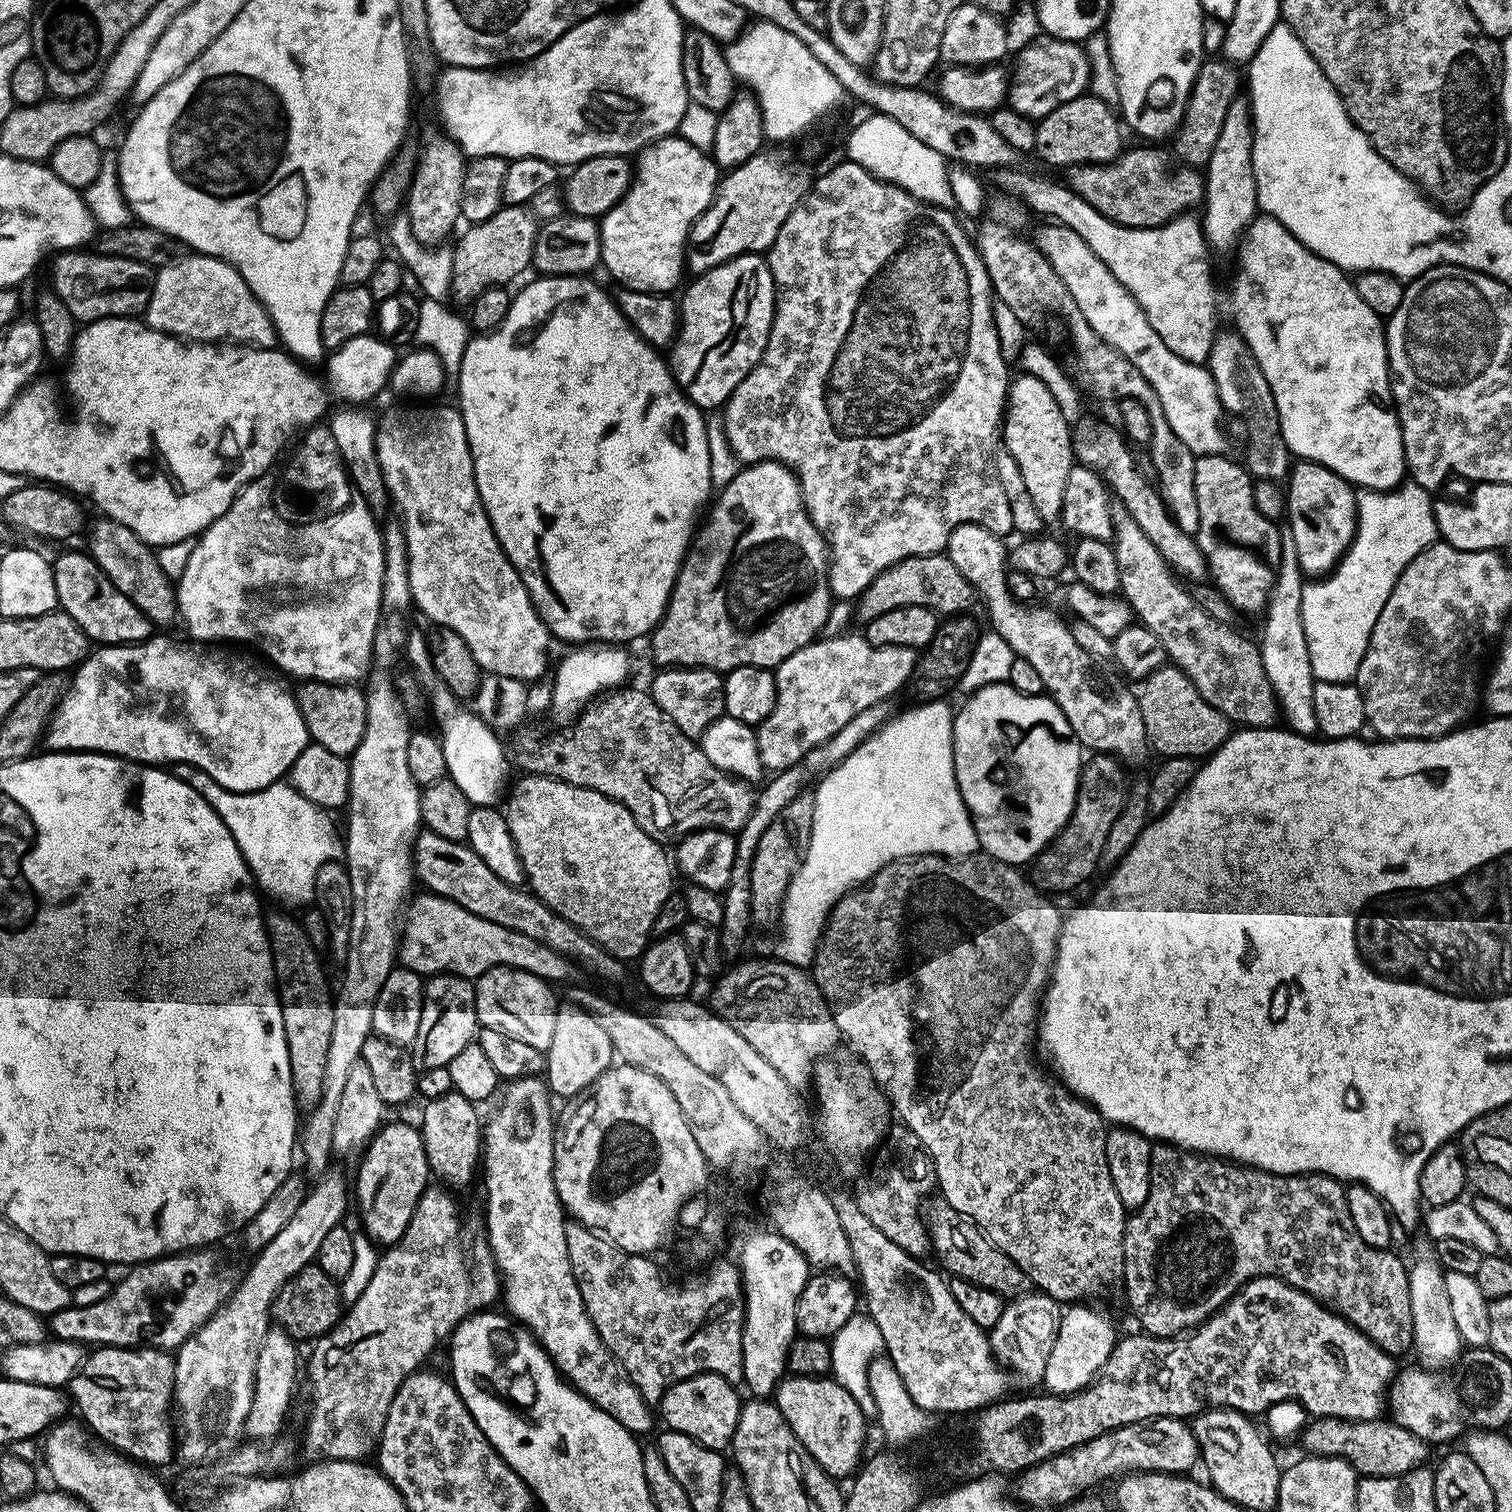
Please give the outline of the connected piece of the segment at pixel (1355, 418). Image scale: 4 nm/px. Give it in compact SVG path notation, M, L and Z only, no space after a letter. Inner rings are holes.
M1257 215L1238 245L1239 252L1240 257L1236 260L1236 277L1232 280L1232 316L1236 319L1234 328L1248 343L1248 349L1254 354L1262 374L1266 374L1266 382L1270 382L1270 390L1274 394L1278 410L1280 433L1289 453L1300 460L1312 460L1334 470L1334 474L1338 474L1360 490L1372 488L1376 492L1391 492L1392 489L1400 487L1406 476L1404 443L1396 409L1389 406L1392 399L1392 382L1388 378L1388 337L1382 318L1374 314L1374 310L1370 310L1370 306L1366 306L1362 298L1358 298L1355 283L1349 279L1344 269L1334 266L1316 252L1310 251L1298 238L1294 238L1294 234L1290 234L1290 230L1286 230L1286 226L1282 226L1282 222L1278 222L1275 216Z

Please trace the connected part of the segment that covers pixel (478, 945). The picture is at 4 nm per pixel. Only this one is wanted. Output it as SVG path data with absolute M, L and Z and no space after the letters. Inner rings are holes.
M423 895L411 901L412 909L410 904L398 941L399 963L422 978L438 976L441 972L479 978L491 968L502 967L521 968L523 972L549 982L564 980L571 974L573 965L550 946L534 938L526 938L526 934L506 926L498 926L486 918L478 918L478 914L470 914L470 910L444 896Z

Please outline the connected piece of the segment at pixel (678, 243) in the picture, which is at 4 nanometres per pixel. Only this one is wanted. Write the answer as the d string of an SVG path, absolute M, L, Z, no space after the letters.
M680 134L664 136L641 148L634 160L634 175L628 193L604 216L599 217L602 254L600 263L625 288L637 288L643 292L671 293L679 289L680 268L685 267L684 245L692 223L712 204L718 187L716 161L696 144L683 140Z

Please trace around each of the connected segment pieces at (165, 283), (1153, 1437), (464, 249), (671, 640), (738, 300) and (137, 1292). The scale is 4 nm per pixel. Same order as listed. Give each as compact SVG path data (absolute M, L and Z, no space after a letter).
M184 254L155 273L146 323L185 342L231 342L254 348L277 347L276 328L260 299L231 264L213 256Z
M1161 1416L1122 1426L1080 1444L1070 1451L1060 1452L1040 1464L1019 1473L1015 1499L1032 1508L1052 1508L1071 1504L1080 1493L1108 1478L1120 1478L1137 1472L1171 1472L1188 1474L1201 1461L1200 1447L1191 1425L1179 1417Z
M502 207L498 214L494 214L494 218L465 229L452 251L453 297L471 302L488 288L511 285L510 282L515 276L520 276L532 268L538 221L527 207Z
M763 460L757 464L741 467L734 482L730 482L730 486L719 489L715 500L711 505L712 517L705 522L704 529L702 524L699 531L695 533L684 561L680 563L680 572L676 575L672 597L668 599L664 617L656 623L656 627L650 633L652 660L660 668L712 668L721 674L733 672L738 666L758 666L774 670L782 661L790 658L790 654L802 650L825 631L834 603L834 597L828 585L830 571L828 544L804 508L804 496L800 493L800 477L791 468L786 467L785 464L779 464L776 460Z
M760 254L735 256L691 282L693 284L688 289L683 289L684 300L682 296L679 301L680 330L666 359L676 385L685 396L701 410L716 410L728 403L738 382L742 382L752 367L760 363L764 348L768 345L772 316L776 312L776 283L772 281L767 259Z
M198 1248L131 1265L127 1269L128 1277L114 1284L102 1302L81 1308L69 1306L52 1313L51 1335L81 1346L134 1348L141 1344L165 1350L179 1349L234 1291L234 1280L232 1282L227 1270L220 1265L219 1254L212 1251L216 1250Z

